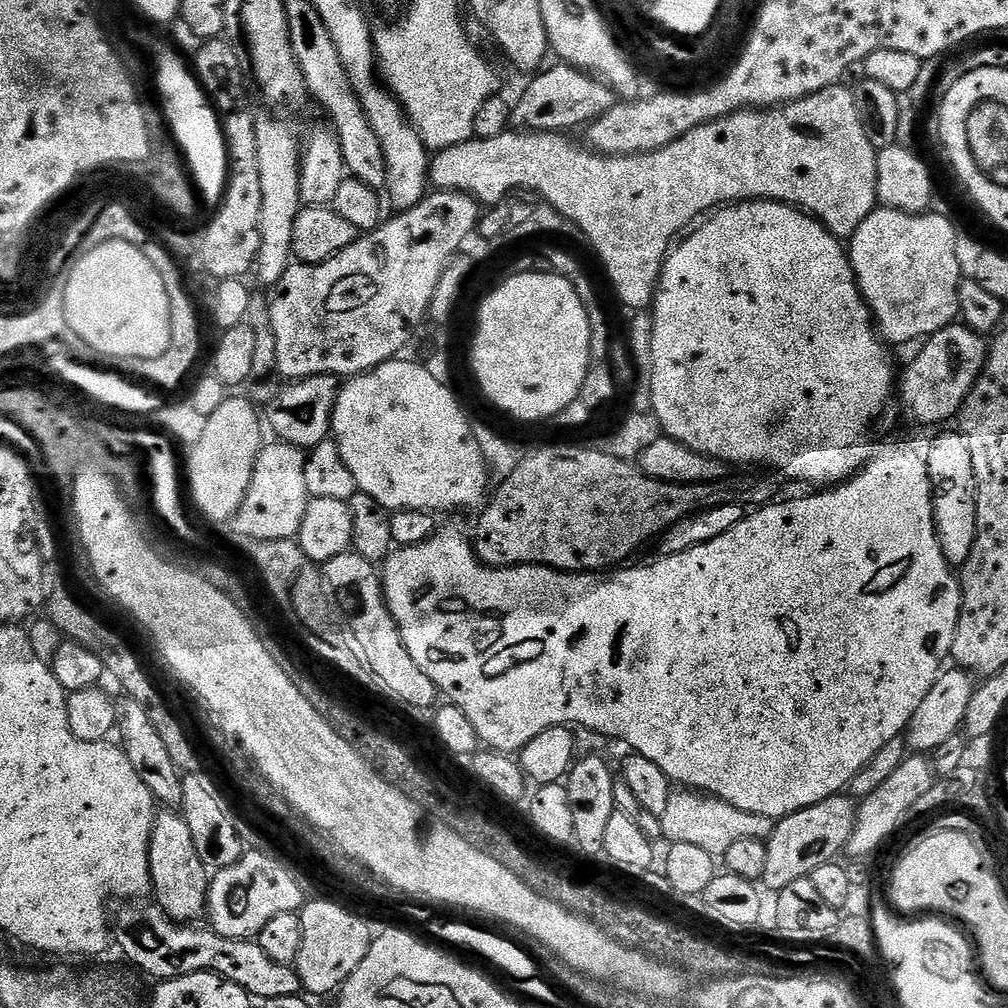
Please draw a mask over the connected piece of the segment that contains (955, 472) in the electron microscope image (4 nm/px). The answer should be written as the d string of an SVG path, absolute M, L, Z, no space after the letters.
M952 430L938 435L924 453L932 488L936 535L948 564L960 568L968 560L977 534L977 483L970 445L958 430Z

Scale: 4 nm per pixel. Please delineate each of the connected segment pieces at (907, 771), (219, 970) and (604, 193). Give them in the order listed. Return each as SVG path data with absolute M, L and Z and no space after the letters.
M909 754L905 756L902 766L890 774L889 780L879 790L874 790L865 800L859 801L856 810L856 825L850 838L847 851L856 858L868 858L871 852L876 852L888 840L888 835L899 826L911 813L914 802L923 798L936 783L938 777L932 767L932 761L924 754Z
M128 902L123 906L120 906L120 909L118 909L117 912L115 909L114 915L110 920L110 932L114 937L115 947L117 944L117 946L124 951L124 956L130 963L137 964L146 975L153 976L153 981L159 982L161 980L173 980L174 978L182 978L186 974L194 974L195 972L213 972L222 978L226 978L230 982L234 982L238 986L242 986L242 990L246 990L249 996L259 998L261 1001L269 1000L270 998L290 998L291 996L301 995L302 989L300 986L300 976L297 974L295 967L282 966L282 962L274 962L274 958L269 958L262 950L262 946L255 939L239 940L238 938L222 938L218 933L211 931L204 926L181 926L177 924L176 921L171 920L167 914L160 909L159 904L155 902L149 902L149 904L144 903L148 902Z
M843 83L834 84L826 90L818 90L818 94L810 94L806 98L795 100L792 104L782 104L775 108L765 108L763 110L745 110L736 112L733 116L724 116L721 120L711 120L708 124L703 124L686 134L682 134L682 138L670 142L670 146L659 148L653 152L642 152L639 156L605 156L595 150L589 150L587 147L584 147L585 149L579 148L574 141L567 140L569 138L567 135L559 132L509 130L498 134L498 138L486 138L485 140L473 138L462 142L458 146L450 146L431 157L428 165L430 184L433 189L441 192L464 192L484 206L496 205L503 201L513 190L523 190L538 194L539 199L547 207L555 208L557 212L561 212L569 225L576 227L577 224L580 227L581 234L592 243L592 248L596 251L596 256L600 259L600 264L604 267L604 272L608 275L608 280L612 283L612 288L616 291L617 298L628 308L644 308L644 310L648 310L651 309L652 302L656 298L656 285L660 283L660 271L664 269L664 262L668 259L670 245L689 227L687 224L691 220L697 219L696 221L699 221L701 217L711 213L713 210L719 210L727 205L738 204L745 200L776 200L780 204L791 204L792 207L808 213L809 216L815 216L835 236L841 238L853 236L858 230L858 226L862 226L862 222L866 222L869 214L876 211L878 207L876 194L876 187L878 186L878 166L876 165L878 149L870 142L870 138L866 138L866 130L862 126L862 118L858 118L858 102L856 101L855 91L851 87L844 87Z

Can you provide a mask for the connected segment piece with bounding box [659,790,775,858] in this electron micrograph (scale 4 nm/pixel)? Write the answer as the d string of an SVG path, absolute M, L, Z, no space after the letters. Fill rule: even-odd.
M695 790L673 791L665 812L660 817L662 837L672 844L686 842L689 846L698 846L706 854L723 858L731 844L743 838L767 840L772 836L775 821L762 815L751 815L730 806L716 796L709 796Z

